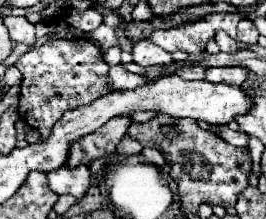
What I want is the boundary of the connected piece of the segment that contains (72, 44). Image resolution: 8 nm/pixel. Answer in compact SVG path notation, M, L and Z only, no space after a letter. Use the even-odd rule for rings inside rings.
M58 38L50 44L40 46L22 54L16 62L16 68L22 72L20 84L20 118L36 128L42 134L42 140L48 140L52 126L62 118L66 110L90 104L102 94L110 92L108 70L110 66L102 58L102 50L88 38Z

